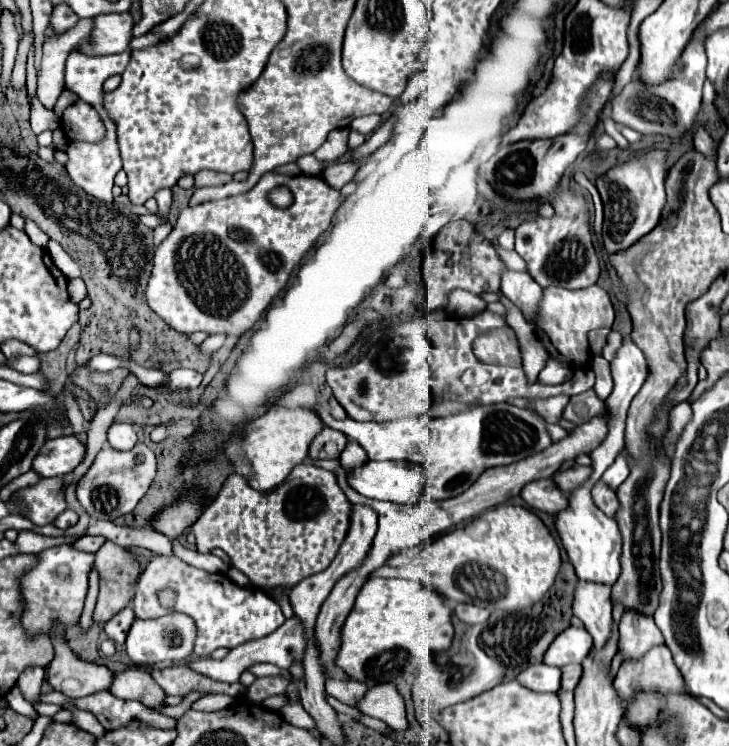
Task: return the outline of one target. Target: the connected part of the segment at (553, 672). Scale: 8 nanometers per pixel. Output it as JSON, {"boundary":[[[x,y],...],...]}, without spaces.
{"boundary":[[[534,664],[524,668],[516,680],[534,692],[556,692],[560,688],[560,668]]]}

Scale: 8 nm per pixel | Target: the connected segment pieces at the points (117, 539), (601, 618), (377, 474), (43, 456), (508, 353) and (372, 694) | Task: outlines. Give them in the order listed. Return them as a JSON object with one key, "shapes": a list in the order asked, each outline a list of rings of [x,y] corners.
{"shapes":[[[[90,522],[84,536],[102,534],[110,542],[122,546],[122,548],[146,548],[154,554],[172,554],[172,544],[166,536],[162,536],[156,530],[148,528],[130,528],[130,526],[118,526],[114,522]]],[[[578,580],[574,588],[572,614],[584,622],[584,628],[594,636],[594,646],[604,648],[612,630],[612,586]]],[[[366,460],[364,464],[356,466],[348,474],[348,484],[362,496],[366,498],[378,498],[378,500],[390,500],[396,504],[414,504],[424,496],[424,468],[418,468],[418,464],[408,464],[408,462],[376,462],[376,460]]],[[[62,436],[56,440],[46,440],[32,460],[32,470],[42,478],[70,474],[82,460],[86,452],[76,436]]],[[[504,324],[502,326],[504,332],[496,332],[496,330],[500,330],[500,328],[488,330],[474,340],[476,358],[482,362],[488,362],[488,364],[502,364],[502,366],[516,366],[516,368],[520,364],[520,368],[522,368],[522,352],[520,352],[520,344],[518,344],[514,328]]],[[[394,682],[376,684],[368,688],[364,698],[356,704],[356,708],[372,718],[386,722],[392,730],[408,730],[404,700]]]]}

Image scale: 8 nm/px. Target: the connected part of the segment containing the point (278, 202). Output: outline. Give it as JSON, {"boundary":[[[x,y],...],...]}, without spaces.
{"boundary":[[[278,187],[275,190],[275,197],[269,197],[269,200],[279,208],[287,208],[292,204],[293,196],[287,187]]]}

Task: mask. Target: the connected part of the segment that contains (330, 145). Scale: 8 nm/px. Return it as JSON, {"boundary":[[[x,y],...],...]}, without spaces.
{"boundary":[[[348,128],[332,130],[326,138],[326,142],[314,152],[314,156],[322,162],[336,162],[348,152]]]}

